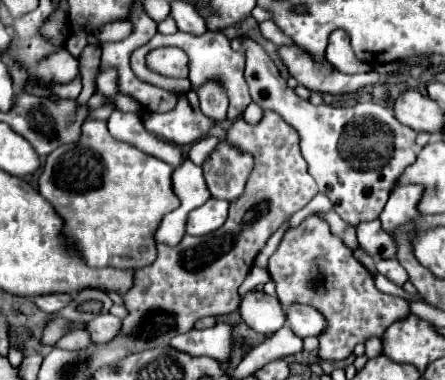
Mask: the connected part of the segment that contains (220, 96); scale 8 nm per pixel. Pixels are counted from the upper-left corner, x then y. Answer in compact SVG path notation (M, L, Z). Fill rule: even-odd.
M215 80L207 82L197 90L201 110L207 118L211 118L215 124L223 122L227 118L229 100L225 89Z

